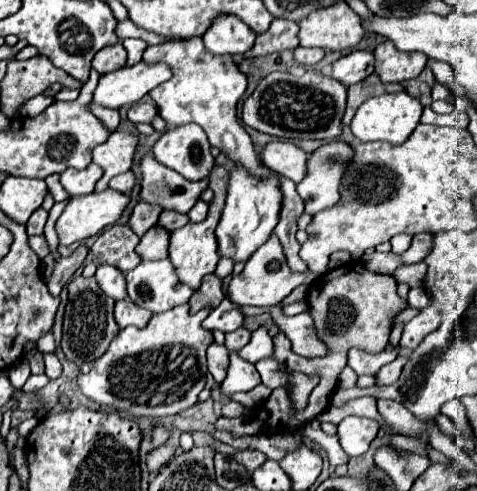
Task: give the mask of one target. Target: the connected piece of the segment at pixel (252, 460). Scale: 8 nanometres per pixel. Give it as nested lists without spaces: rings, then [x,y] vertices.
[[[240,451],[234,457],[236,457],[236,461],[244,463],[244,467],[248,467],[248,471],[256,471],[266,461],[264,455],[260,455],[258,451]]]

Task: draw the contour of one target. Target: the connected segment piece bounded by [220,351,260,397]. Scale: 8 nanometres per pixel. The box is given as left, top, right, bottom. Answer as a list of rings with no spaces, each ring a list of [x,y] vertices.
[[[230,353],[230,367],[228,377],[220,385],[222,395],[232,395],[238,391],[250,391],[256,385],[260,385],[260,375],[256,375],[256,367],[244,359],[238,357],[238,353]]]

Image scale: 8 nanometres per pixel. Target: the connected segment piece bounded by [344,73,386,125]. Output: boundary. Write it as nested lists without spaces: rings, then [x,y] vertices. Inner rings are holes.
[[[372,73],[368,79],[350,85],[348,87],[348,107],[346,107],[346,117],[344,117],[344,125],[350,125],[358,105],[362,105],[362,101],[366,101],[372,95],[382,95],[386,93],[386,85],[380,81],[380,77],[376,73]]]

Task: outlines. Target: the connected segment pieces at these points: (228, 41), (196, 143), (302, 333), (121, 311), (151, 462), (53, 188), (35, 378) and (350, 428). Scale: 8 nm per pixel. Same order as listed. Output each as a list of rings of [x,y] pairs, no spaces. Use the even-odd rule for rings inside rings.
[[[224,15],[224,19],[216,19],[204,33],[204,47],[214,55],[238,55],[252,47],[254,37],[256,33],[252,33],[240,19]]]
[[[196,123],[168,129],[154,143],[152,151],[162,165],[178,171],[188,181],[200,181],[208,177],[214,167],[206,133]]]
[[[308,311],[294,315],[294,317],[276,313],[274,321],[278,323],[280,331],[290,339],[294,353],[298,353],[306,359],[328,355],[328,347],[318,339],[318,333],[314,329],[314,323],[312,323],[312,317],[308,315]]]
[[[122,299],[122,301],[116,301],[116,307],[114,307],[114,317],[116,317],[116,323],[120,327],[128,327],[128,325],[136,325],[136,327],[144,327],[148,323],[148,319],[152,317],[152,313],[148,309],[140,309],[134,301],[130,299]]]
[[[162,445],[158,449],[154,449],[150,455],[148,455],[148,469],[150,471],[158,471],[164,463],[168,463],[168,459],[174,455],[174,449],[170,445]]]
[[[48,175],[46,177],[46,183],[48,183],[48,189],[50,189],[50,193],[52,193],[52,197],[54,197],[56,203],[60,203],[62,197],[64,197],[64,201],[70,197],[66,193],[66,189],[62,187],[62,183],[60,183],[60,175]]]
[[[30,375],[30,379],[24,383],[22,393],[36,393],[38,389],[42,389],[48,383],[46,375]]]
[[[346,417],[338,425],[338,441],[348,457],[360,457],[368,451],[372,439],[378,433],[378,423],[366,417]]]

